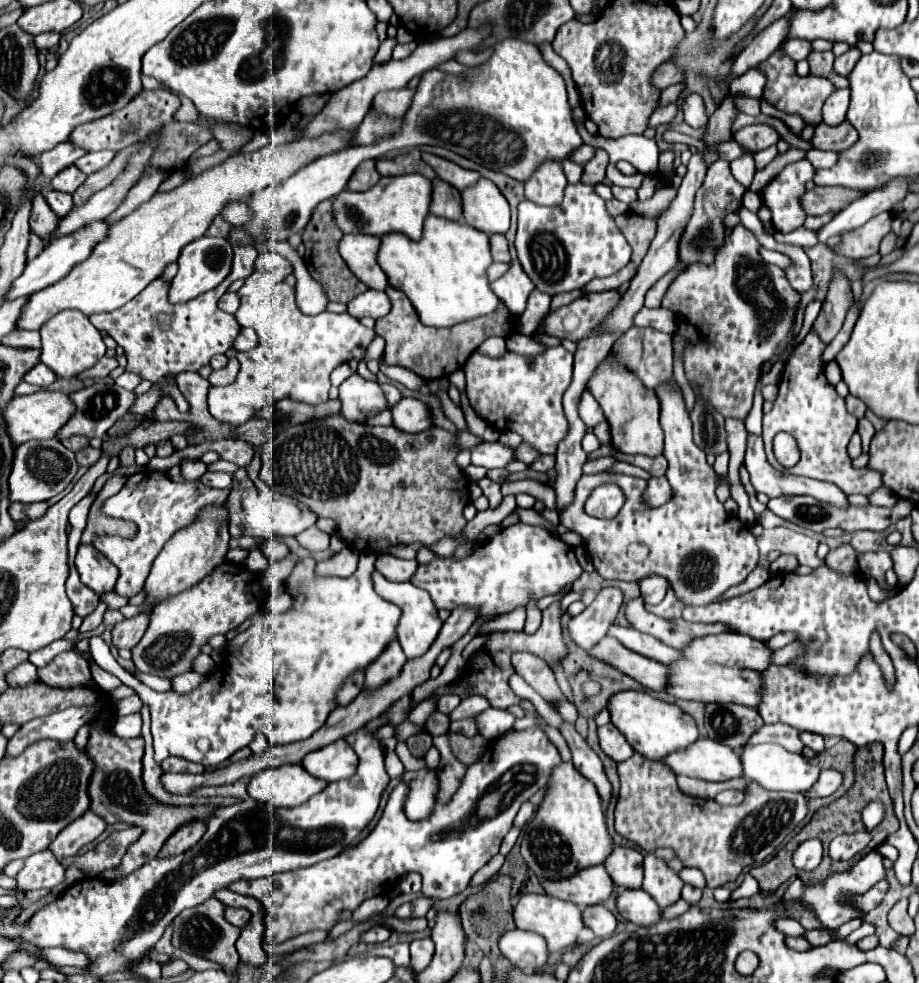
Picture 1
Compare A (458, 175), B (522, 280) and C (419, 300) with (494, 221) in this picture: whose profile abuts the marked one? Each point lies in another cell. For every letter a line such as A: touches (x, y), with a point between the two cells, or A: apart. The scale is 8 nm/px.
A: touches (471, 185)
B: apart
C: touches (475, 228)

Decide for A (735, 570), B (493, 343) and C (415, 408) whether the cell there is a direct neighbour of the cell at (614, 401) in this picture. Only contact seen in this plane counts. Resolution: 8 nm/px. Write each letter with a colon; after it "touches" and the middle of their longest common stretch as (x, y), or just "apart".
A: touches (659, 419)
B: apart
C: apart

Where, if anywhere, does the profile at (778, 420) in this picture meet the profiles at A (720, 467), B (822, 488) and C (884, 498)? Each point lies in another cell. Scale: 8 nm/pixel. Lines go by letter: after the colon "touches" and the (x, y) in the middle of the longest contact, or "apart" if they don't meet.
A: apart
B: touches (819, 480)
C: touches (875, 491)

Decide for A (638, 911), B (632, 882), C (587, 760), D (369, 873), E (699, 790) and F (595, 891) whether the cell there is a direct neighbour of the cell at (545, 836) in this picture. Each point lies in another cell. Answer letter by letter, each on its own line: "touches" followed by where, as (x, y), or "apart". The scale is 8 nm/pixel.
A: apart
B: touches (609, 855)
C: touches (589, 780)
D: touches (550, 773)
E: apart
F: touches (572, 875)

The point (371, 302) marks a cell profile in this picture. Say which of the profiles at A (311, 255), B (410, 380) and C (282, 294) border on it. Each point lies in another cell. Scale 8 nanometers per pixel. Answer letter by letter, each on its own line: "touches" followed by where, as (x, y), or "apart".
A: touches (357, 295)
B: apart
C: touches (353, 316)

